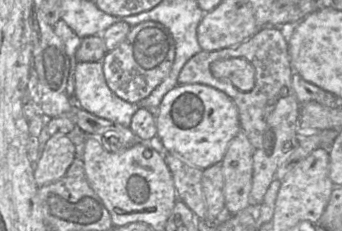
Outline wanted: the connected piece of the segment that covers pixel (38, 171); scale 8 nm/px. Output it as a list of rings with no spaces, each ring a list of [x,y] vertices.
[[[55,134],[44,145],[34,166],[34,178],[38,187],[63,178],[75,160],[76,148],[68,136]]]

